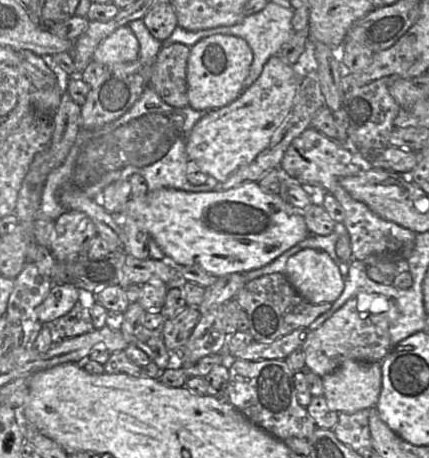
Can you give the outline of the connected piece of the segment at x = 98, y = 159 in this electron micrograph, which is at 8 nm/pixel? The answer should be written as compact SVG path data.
M146 87L130 109L115 121L95 129L80 128L65 160L47 176L36 220L56 221L66 212L58 198L59 192L64 186L73 186L88 198L99 199L105 187L116 181L126 181L133 174L144 177L148 192L160 188L172 188L194 193L215 191L215 187L211 187L207 183L192 185L186 177L186 166L189 160L186 152L188 138L196 123L208 112L210 111L197 111L190 106L172 107L165 103L152 88Z

